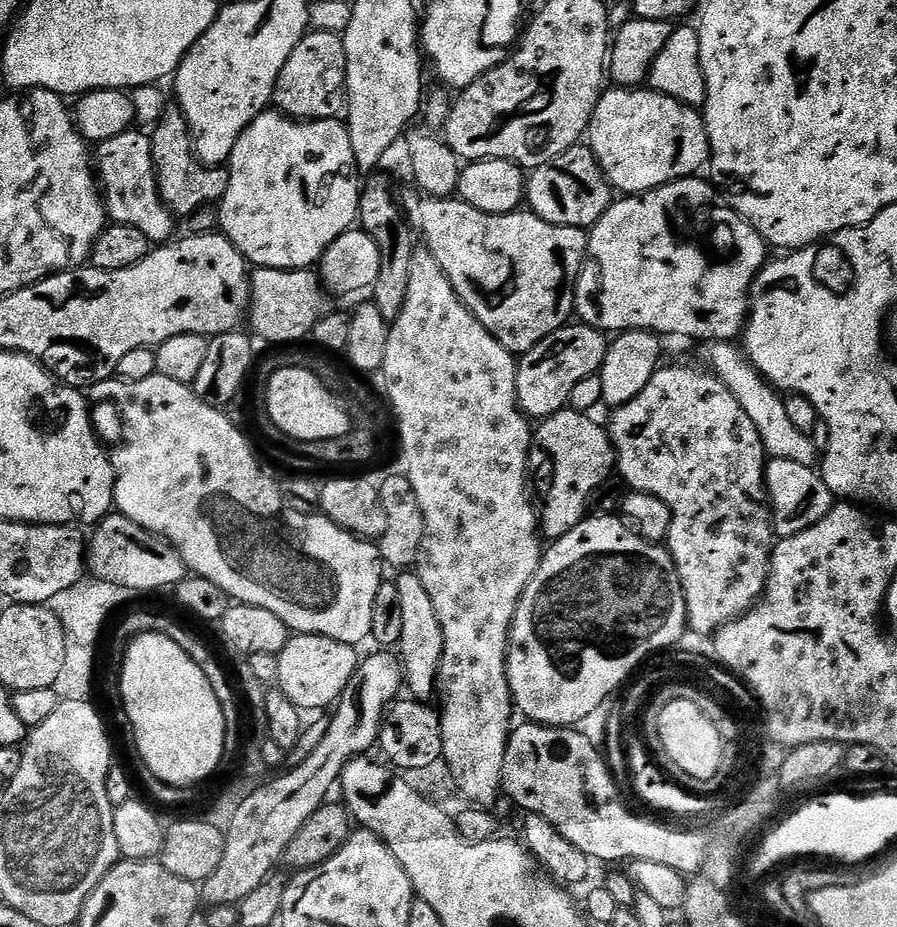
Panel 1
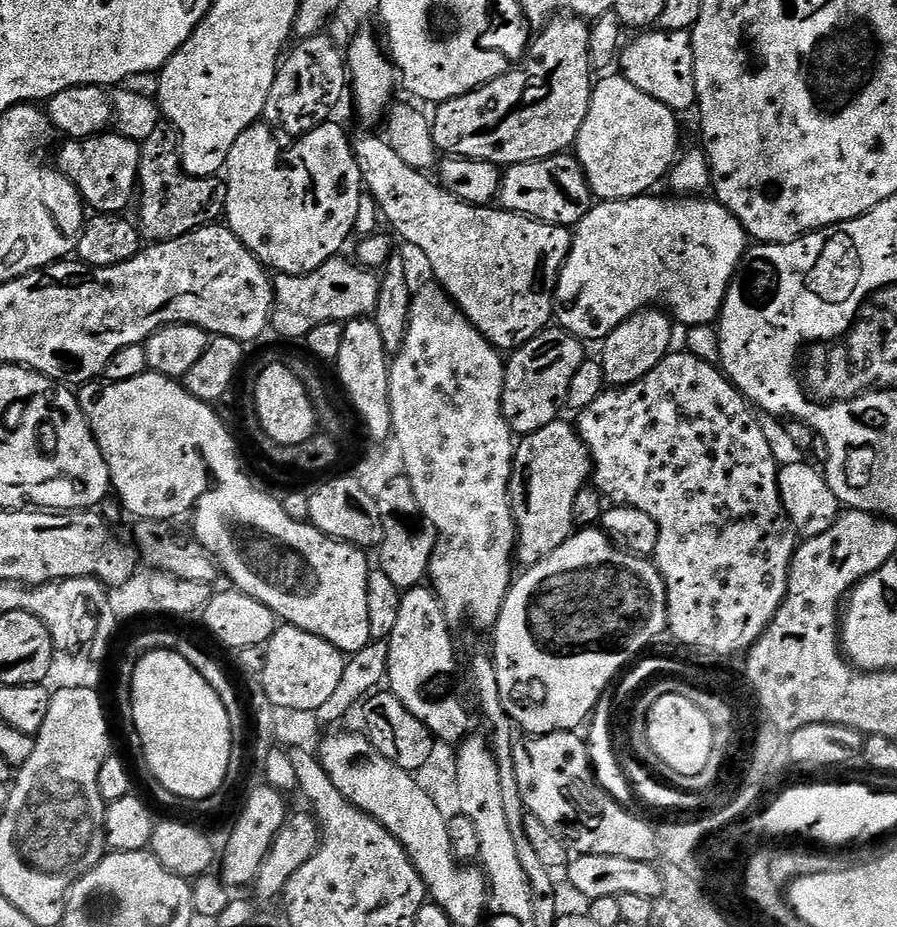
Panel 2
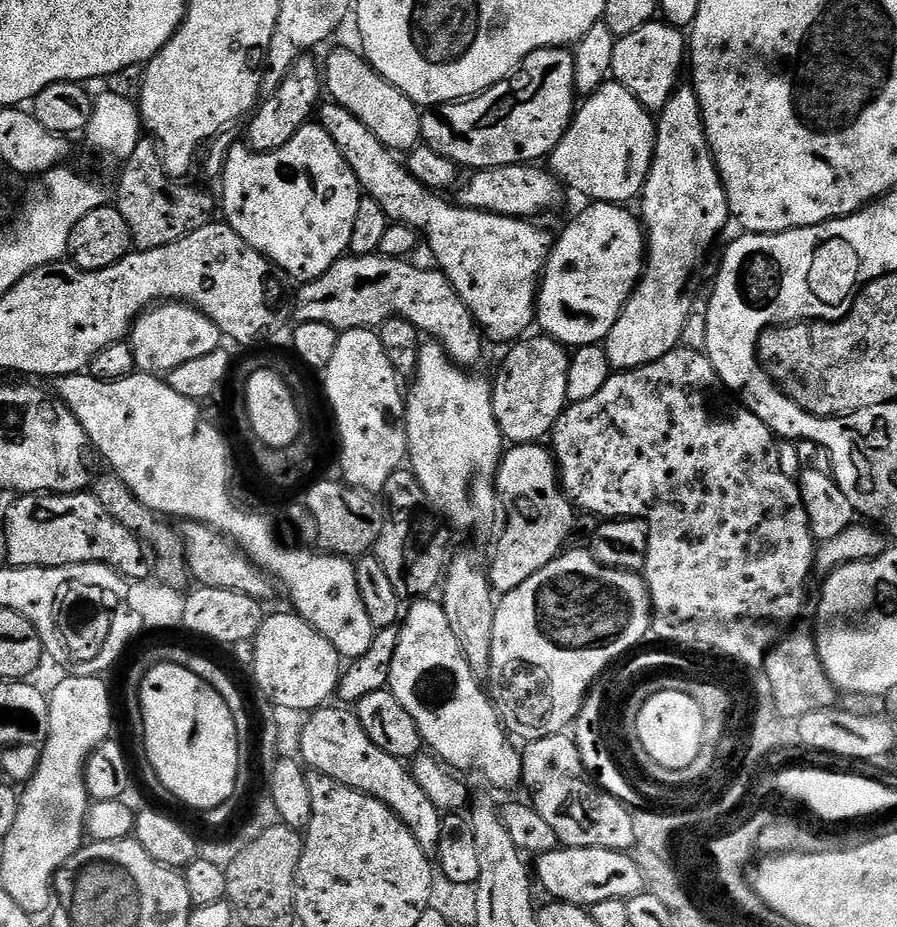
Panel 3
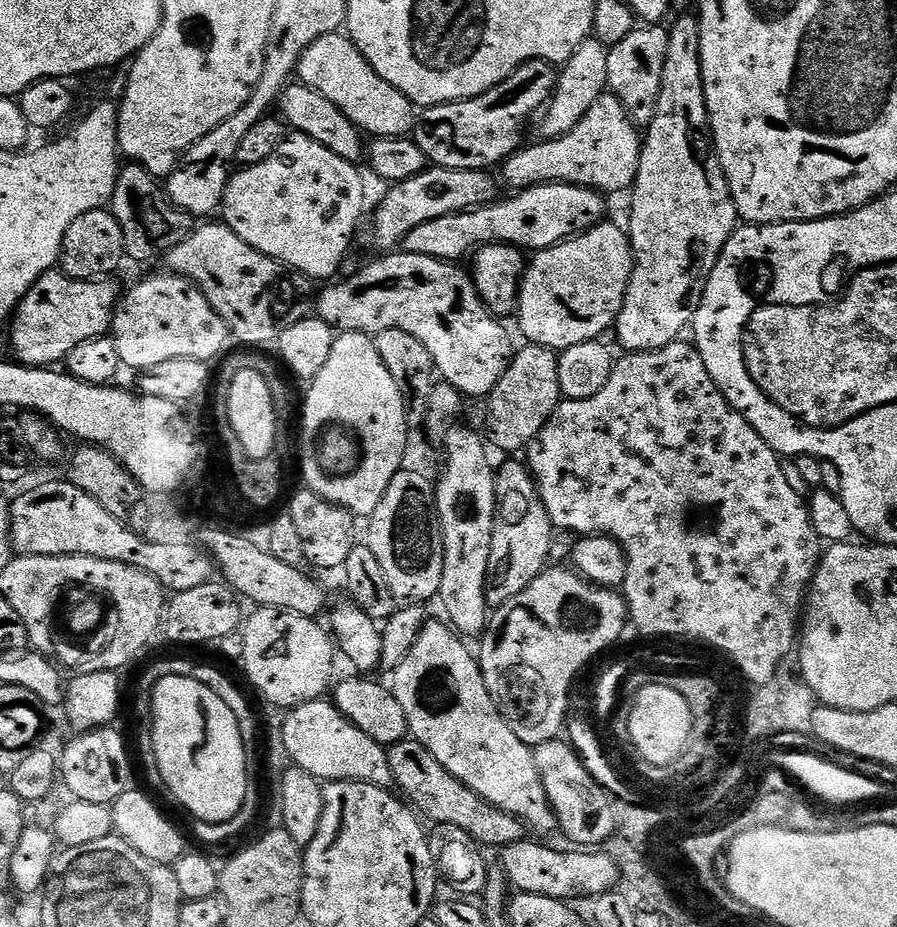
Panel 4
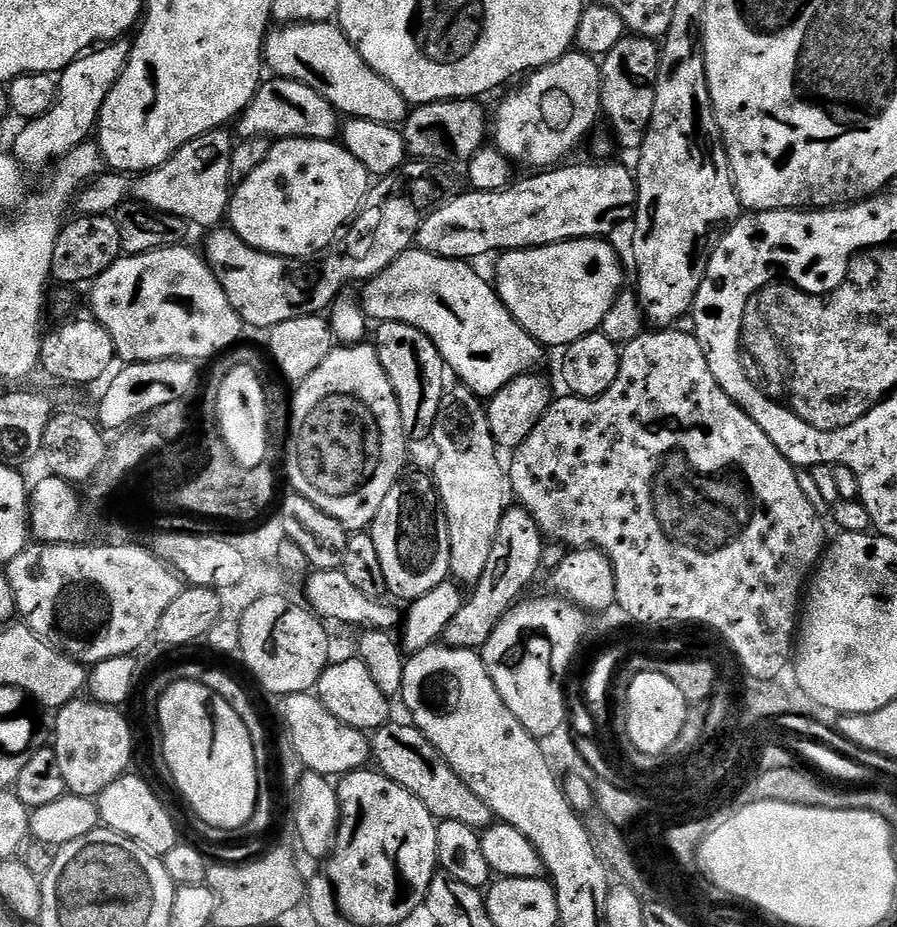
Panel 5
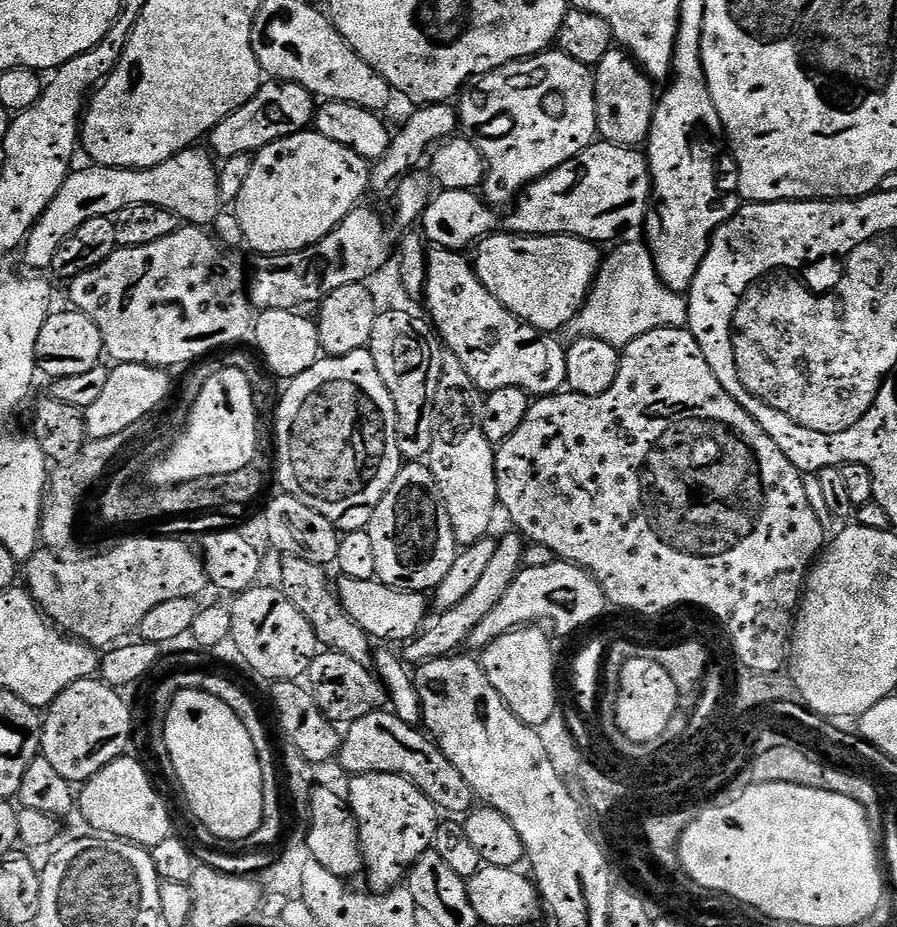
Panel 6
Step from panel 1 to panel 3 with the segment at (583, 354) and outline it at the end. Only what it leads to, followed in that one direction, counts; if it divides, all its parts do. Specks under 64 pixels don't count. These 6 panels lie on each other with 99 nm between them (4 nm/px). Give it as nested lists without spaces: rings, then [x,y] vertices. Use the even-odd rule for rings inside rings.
[[[536,334],[533,340],[528,339],[521,339],[507,349],[508,357],[501,362],[500,373],[492,384],[494,418],[505,441],[513,445],[543,441],[551,433],[568,404],[566,378],[569,349],[543,334]]]

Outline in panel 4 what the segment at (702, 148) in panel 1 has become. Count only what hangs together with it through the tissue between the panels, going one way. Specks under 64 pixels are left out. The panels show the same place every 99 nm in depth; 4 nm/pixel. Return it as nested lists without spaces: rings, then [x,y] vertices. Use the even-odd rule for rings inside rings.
[[[605,94],[586,110],[586,118],[561,136],[541,139],[541,144],[521,146],[514,154],[507,156],[502,163],[504,180],[512,190],[532,188],[535,184],[577,184],[583,188],[595,188],[601,194],[608,192],[627,193],[632,187],[638,174],[638,162],[642,147],[642,132],[633,124],[627,110],[617,96]]]

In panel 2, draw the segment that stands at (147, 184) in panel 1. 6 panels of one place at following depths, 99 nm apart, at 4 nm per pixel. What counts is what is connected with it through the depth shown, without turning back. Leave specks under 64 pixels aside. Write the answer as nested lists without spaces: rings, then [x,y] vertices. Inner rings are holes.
[[[115,130],[85,140],[65,139],[63,143],[54,161],[55,167],[80,191],[85,205],[96,214],[123,213],[138,192],[141,145]]]

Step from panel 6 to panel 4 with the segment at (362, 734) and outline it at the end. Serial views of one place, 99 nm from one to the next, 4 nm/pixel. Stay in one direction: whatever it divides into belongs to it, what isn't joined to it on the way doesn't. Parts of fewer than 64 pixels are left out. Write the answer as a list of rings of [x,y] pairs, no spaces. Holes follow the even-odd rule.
[[[405,738],[391,745],[388,748],[388,761],[395,783],[400,783],[399,791],[407,797],[411,807],[421,817],[429,816],[433,825],[462,826],[466,834],[473,836],[488,850],[503,850],[514,842],[525,839],[526,825],[523,820],[486,802],[486,798],[482,798],[461,780],[454,778],[454,774],[450,774],[450,770],[446,770],[442,762],[438,762],[438,758],[434,758],[434,754],[430,754],[430,750],[426,750],[426,746],[422,746],[417,740]]]

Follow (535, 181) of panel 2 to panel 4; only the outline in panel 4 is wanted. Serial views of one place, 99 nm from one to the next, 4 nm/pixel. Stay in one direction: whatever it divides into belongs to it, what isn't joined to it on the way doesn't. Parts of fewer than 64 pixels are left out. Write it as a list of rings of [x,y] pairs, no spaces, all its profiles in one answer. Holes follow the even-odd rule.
[[[428,166],[412,178],[395,181],[389,187],[392,189],[381,198],[380,205],[372,216],[373,242],[380,247],[381,253],[388,254],[397,246],[403,245],[406,234],[414,230],[414,226],[422,226],[422,222],[455,212],[468,212],[471,208],[492,203],[498,196],[496,180],[492,174],[483,168],[458,170]]]

